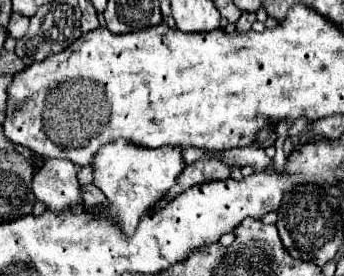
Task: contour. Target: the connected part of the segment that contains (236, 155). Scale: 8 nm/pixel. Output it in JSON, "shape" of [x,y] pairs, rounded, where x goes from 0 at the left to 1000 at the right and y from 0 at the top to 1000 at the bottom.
{"shape":[[[735,529],[654,543],[648,580],[689,601],[735,601],[741,623],[765,623],[794,594],[794,572],[782,572],[765,536],[735,536]]]}

